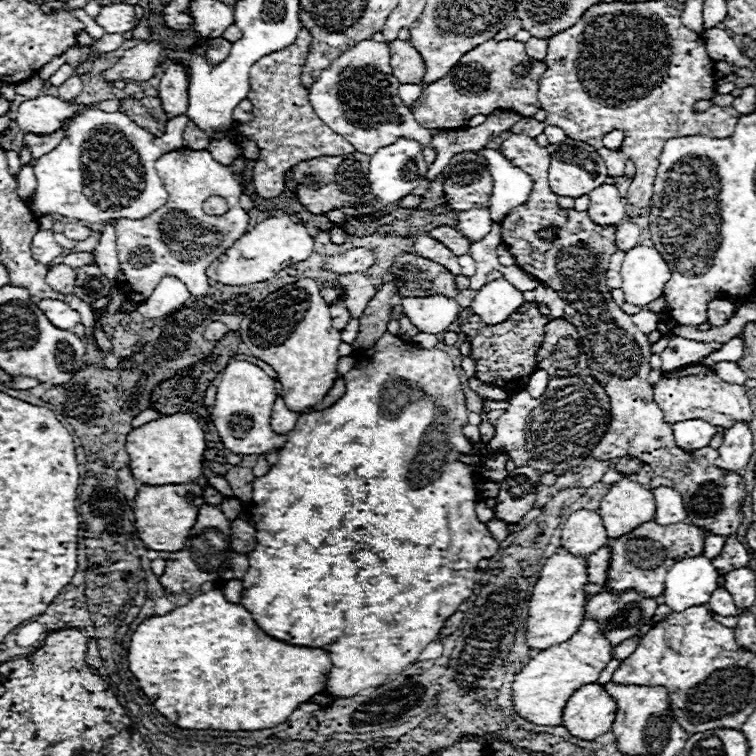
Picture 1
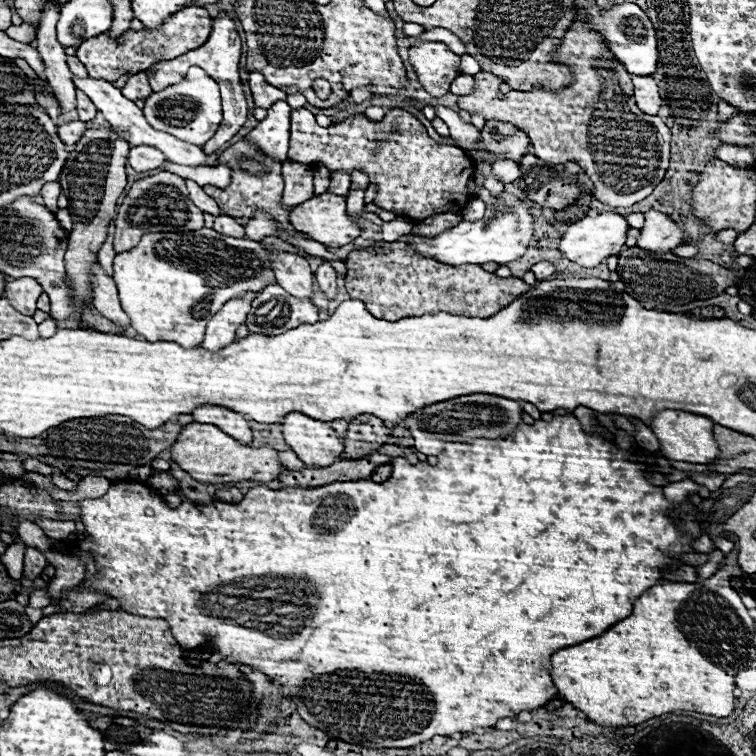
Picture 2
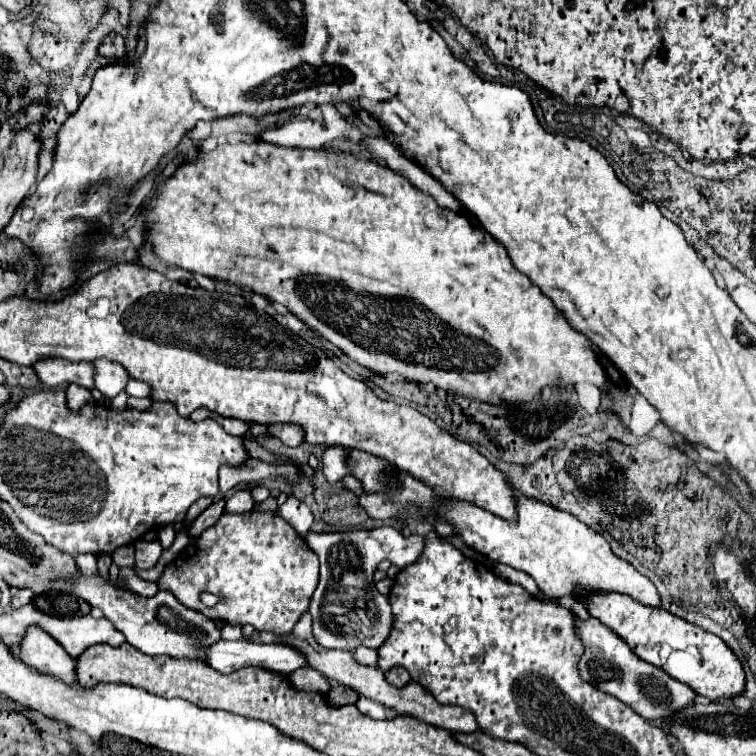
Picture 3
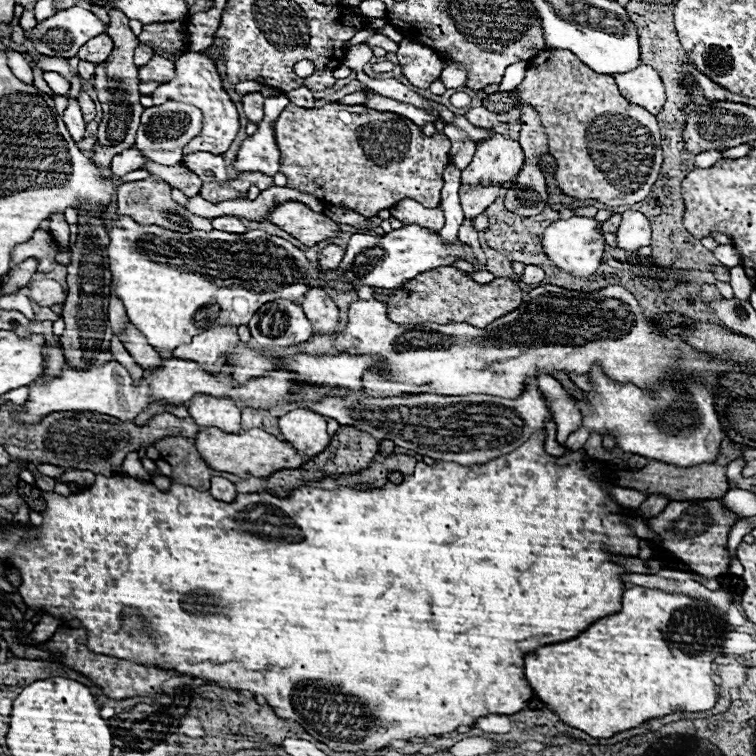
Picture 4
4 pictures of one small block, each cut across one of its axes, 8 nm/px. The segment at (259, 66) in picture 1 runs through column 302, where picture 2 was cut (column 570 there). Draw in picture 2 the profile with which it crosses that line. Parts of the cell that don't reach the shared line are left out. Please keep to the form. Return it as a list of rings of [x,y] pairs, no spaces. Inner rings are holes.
[[[578,18],[576,24],[566,32],[560,50],[554,52],[562,64],[572,66],[574,72],[574,82],[572,86],[558,90],[558,92],[548,92],[548,90],[530,90],[530,92],[508,92],[502,94],[498,86],[490,84],[484,72],[478,72],[474,76],[476,80],[476,92],[470,96],[460,96],[458,106],[462,110],[468,110],[470,114],[478,112],[486,120],[502,120],[502,122],[512,122],[520,130],[524,130],[534,146],[534,154],[546,162],[552,164],[564,164],[564,162],[576,162],[582,166],[582,170],[590,176],[594,182],[594,198],[608,204],[608,206],[622,206],[628,208],[652,194],[652,190],[658,186],[658,182],[664,178],[664,172],[668,168],[668,158],[670,158],[670,130],[664,126],[664,122],[658,116],[648,116],[640,112],[632,98],[632,76],[628,74],[626,66],[608,50],[608,44],[604,42],[602,34],[588,24],[586,18]]]

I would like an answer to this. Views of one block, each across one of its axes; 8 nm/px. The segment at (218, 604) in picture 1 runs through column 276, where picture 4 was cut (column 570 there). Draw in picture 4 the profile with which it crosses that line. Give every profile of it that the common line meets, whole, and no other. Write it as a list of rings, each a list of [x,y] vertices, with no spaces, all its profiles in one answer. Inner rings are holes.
[[[632,586],[632,588],[628,588],[624,592],[622,610],[618,614],[600,618],[588,630],[584,630],[578,638],[572,638],[572,640],[566,640],[566,642],[560,642],[560,644],[548,644],[548,646],[542,646],[536,652],[528,654],[526,660],[524,660],[526,680],[532,686],[532,690],[536,692],[536,696],[544,704],[548,704],[550,710],[554,710],[564,724],[574,726],[574,728],[590,734],[592,738],[610,738],[610,736],[614,736],[618,732],[636,728],[636,726],[640,726],[646,720],[662,718],[662,716],[668,716],[668,714],[674,714],[674,712],[704,712],[704,710],[710,710],[718,702],[716,684],[712,680],[714,660],[716,660],[716,656],[722,656],[724,654],[724,650],[722,650],[720,644],[726,638],[726,634],[734,630],[718,612],[720,610],[714,608],[712,604],[708,604],[706,600],[696,600],[696,598],[686,596],[686,594],[672,594],[672,592],[664,592],[664,590],[650,590],[650,588],[642,588],[642,586]]]

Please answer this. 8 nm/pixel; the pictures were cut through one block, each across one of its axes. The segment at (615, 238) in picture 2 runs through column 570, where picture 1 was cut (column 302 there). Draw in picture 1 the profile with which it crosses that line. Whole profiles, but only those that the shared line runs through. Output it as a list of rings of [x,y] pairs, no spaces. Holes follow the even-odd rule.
[[[288,216],[268,218],[260,222],[254,230],[246,232],[232,248],[228,248],[212,266],[208,268],[208,278],[228,286],[248,286],[254,282],[264,282],[276,276],[290,264],[306,260],[314,250],[314,238],[308,234],[306,226],[294,222]]]

